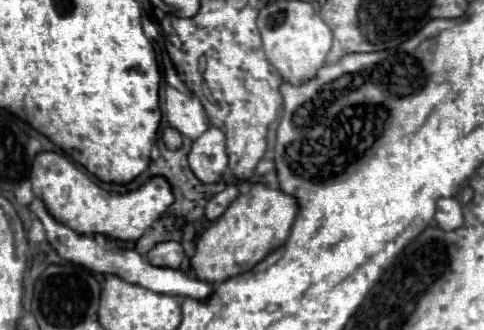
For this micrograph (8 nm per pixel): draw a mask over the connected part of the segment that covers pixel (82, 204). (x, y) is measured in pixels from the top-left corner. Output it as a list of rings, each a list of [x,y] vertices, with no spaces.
[[[57,152],[37,154],[29,178],[33,184],[33,192],[45,202],[49,214],[57,222],[85,236],[103,234],[113,240],[139,240],[145,230],[173,204],[171,184],[165,178],[151,178],[147,184],[127,194],[111,194],[101,190],[95,182],[89,180],[85,172],[81,172],[71,160]]]

